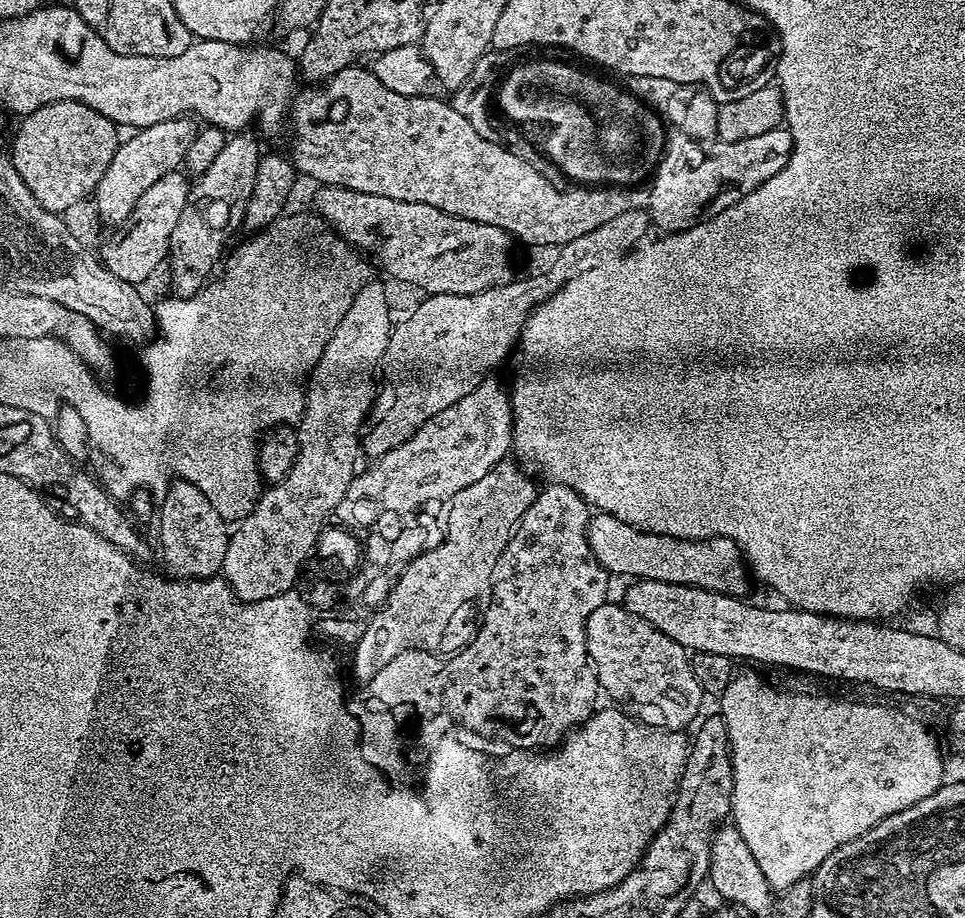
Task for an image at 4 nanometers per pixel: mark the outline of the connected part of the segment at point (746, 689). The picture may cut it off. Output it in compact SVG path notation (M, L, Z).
M737 671L724 692L719 693L720 708L718 715L724 720L728 730L728 741L732 753L732 811L731 823L746 838L746 844L754 854L762 870L768 875L773 889L785 890L798 880L815 873L838 846L846 846L846 842L854 842L866 830L878 826L882 818L890 818L890 814L898 814L898 810L906 810L906 806L914 806L914 802L922 802L922 798L930 798L945 783L944 756L940 753L940 744L936 736L924 724L919 724L912 716L891 708L888 704L867 704L864 700L843 700L840 696L827 696L824 692L787 692L784 688L775 688L767 684L756 672Z

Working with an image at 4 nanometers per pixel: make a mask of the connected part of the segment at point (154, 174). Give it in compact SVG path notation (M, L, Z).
M186 116L166 122L154 122L154 126L146 126L133 131L129 138L121 139L116 147L114 158L110 158L110 166L106 166L106 174L102 174L102 182L98 182L94 193L96 212L108 223L108 226L120 224L134 210L134 205L158 178L166 178L166 174L177 171L180 163L188 156L192 143L196 140L196 128L193 121Z

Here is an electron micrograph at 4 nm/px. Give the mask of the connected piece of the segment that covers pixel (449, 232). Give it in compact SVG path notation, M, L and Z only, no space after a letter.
M338 186L315 190L319 219L346 243L371 257L378 268L380 263L386 275L421 288L421 293L470 296L511 284L514 279L514 240L498 226L451 216L422 202L402 202Z

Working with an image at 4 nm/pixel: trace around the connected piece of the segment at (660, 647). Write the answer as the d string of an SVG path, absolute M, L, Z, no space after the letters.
M605 602L598 606L598 610L590 614L586 626L588 656L601 689L620 700L632 699L640 704L649 704L660 711L665 725L673 729L687 729L687 724L701 715L700 707L704 704L706 693L696 675L686 667L685 661L684 664L680 661L686 655L686 649L674 638L631 612L623 603L612 603Z

